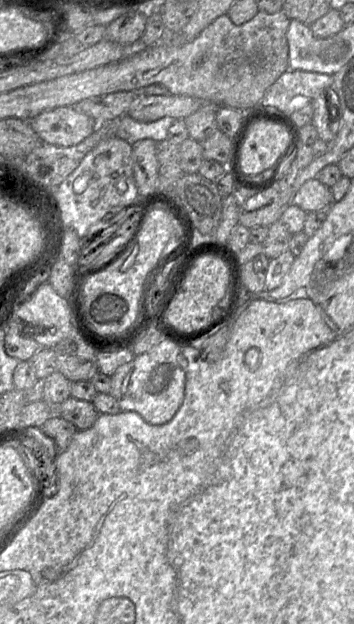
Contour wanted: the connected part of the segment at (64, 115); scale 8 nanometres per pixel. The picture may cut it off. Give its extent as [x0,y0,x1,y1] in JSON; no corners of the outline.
[29,106,98,147]

